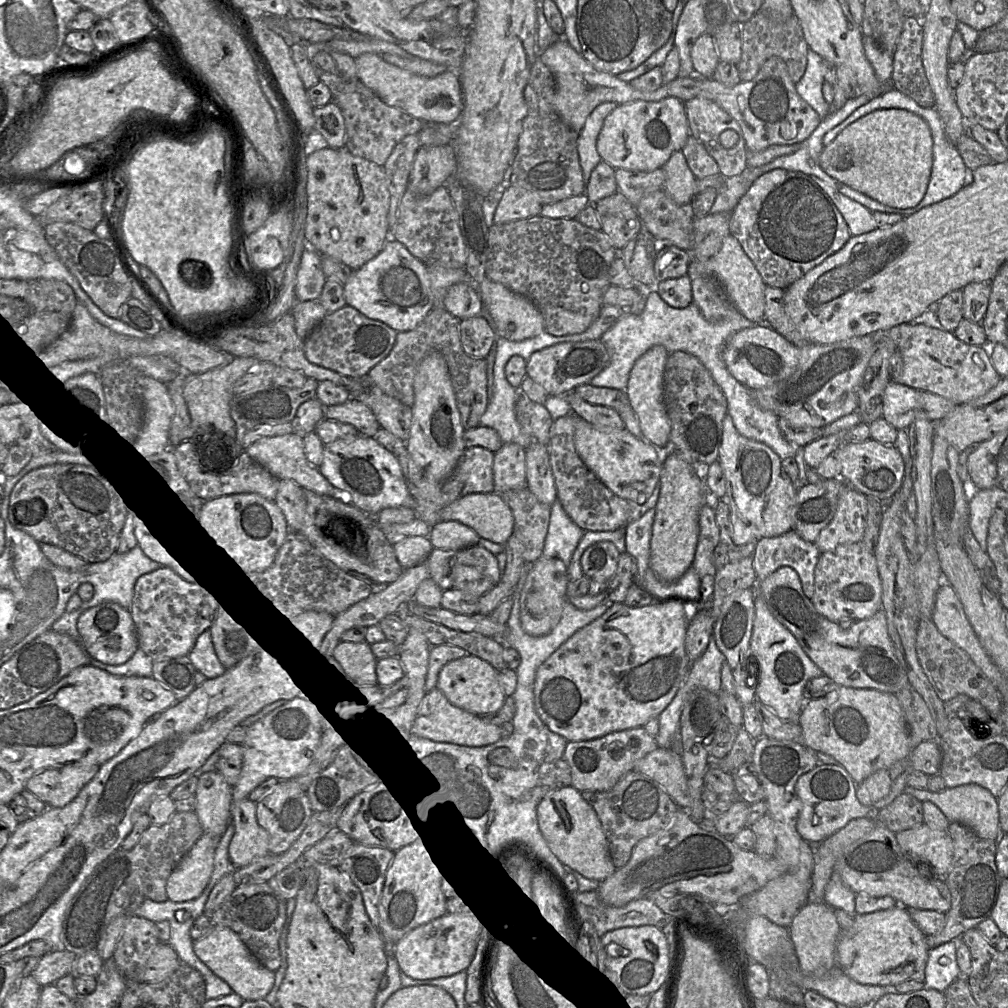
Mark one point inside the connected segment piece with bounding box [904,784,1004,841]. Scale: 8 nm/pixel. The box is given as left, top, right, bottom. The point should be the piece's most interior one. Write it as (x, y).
(973, 805)

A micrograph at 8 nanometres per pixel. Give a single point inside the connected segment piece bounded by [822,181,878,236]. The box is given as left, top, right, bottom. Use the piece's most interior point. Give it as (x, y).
(860, 220)

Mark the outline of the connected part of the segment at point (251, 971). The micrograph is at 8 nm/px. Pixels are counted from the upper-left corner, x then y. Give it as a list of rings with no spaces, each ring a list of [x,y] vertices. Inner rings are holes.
[[[217,927],[201,939],[195,940],[193,949],[197,957],[244,1000],[264,999],[274,985],[275,972],[263,966],[240,937],[228,927]]]

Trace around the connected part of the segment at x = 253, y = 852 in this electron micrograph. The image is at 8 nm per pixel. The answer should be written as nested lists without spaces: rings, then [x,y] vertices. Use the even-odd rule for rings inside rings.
[[[249,798],[237,802],[232,800],[231,823],[235,833],[228,854],[235,868],[247,866],[269,854],[269,836],[257,821],[256,802]]]

